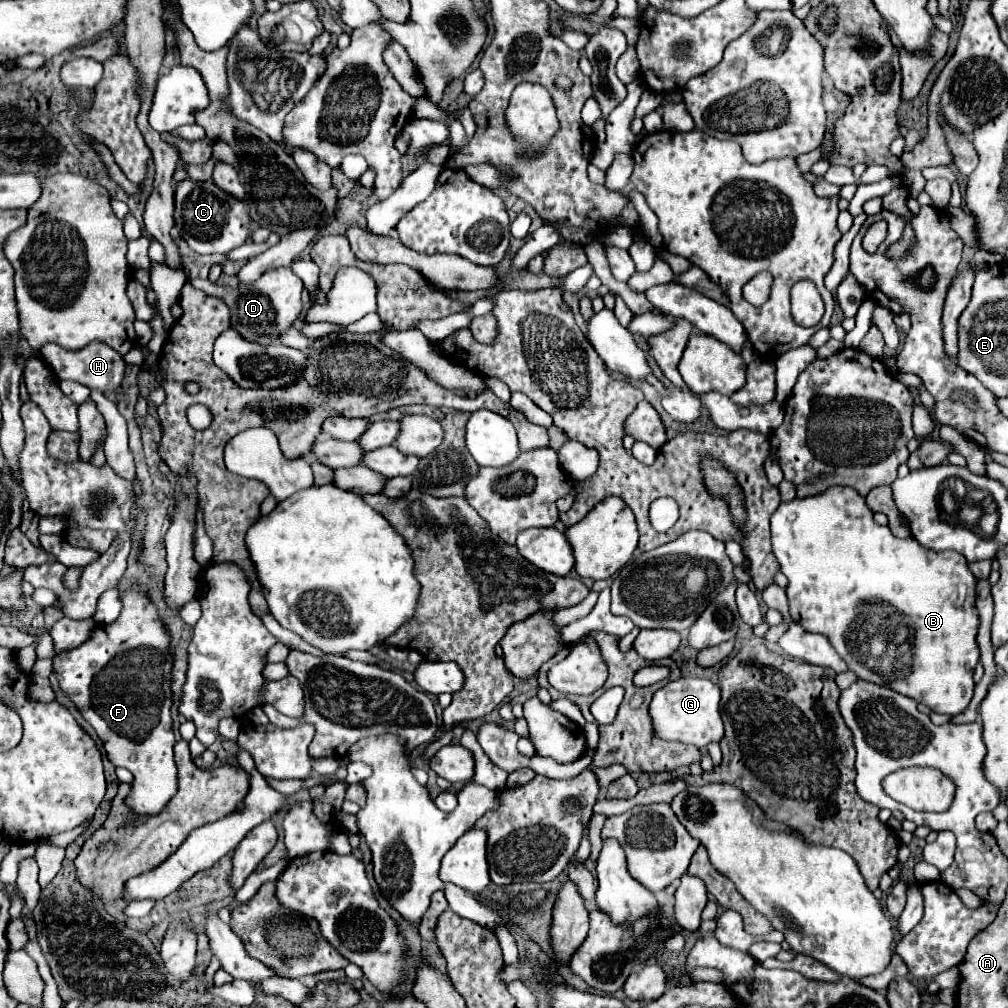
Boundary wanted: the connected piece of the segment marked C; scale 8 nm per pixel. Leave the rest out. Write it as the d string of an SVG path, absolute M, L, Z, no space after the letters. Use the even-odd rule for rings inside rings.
M183 179L175 187L175 229L187 241L195 253L229 253L247 243L251 237L251 217L243 201L229 197L229 193L217 189L213 181L189 181Z

